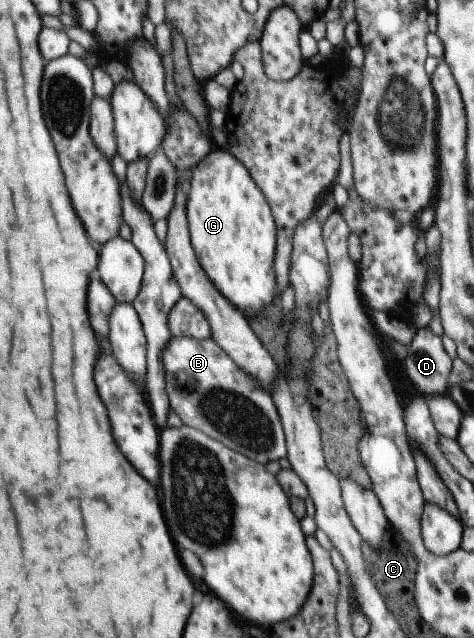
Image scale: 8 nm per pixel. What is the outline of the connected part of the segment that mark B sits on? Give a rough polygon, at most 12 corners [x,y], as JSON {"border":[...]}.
{"border":[[170,338],[169,407],[258,463],[287,457],[272,395],[212,338]]}

